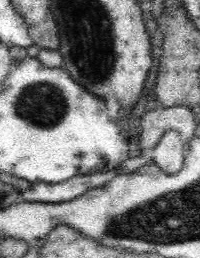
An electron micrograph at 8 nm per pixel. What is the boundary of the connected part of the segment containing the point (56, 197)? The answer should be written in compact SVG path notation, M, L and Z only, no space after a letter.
M108 170L107 173L92 174L92 176L76 176L70 182L64 182L64 184L34 184L32 190L24 190L20 198L24 202L47 204L70 202L86 194L88 190L102 188L116 175L115 170Z

